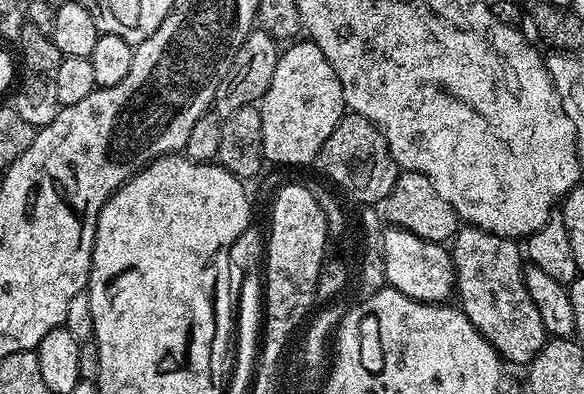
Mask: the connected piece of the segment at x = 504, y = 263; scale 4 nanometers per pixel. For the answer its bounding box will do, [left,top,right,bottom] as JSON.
[450,227,549,365]

